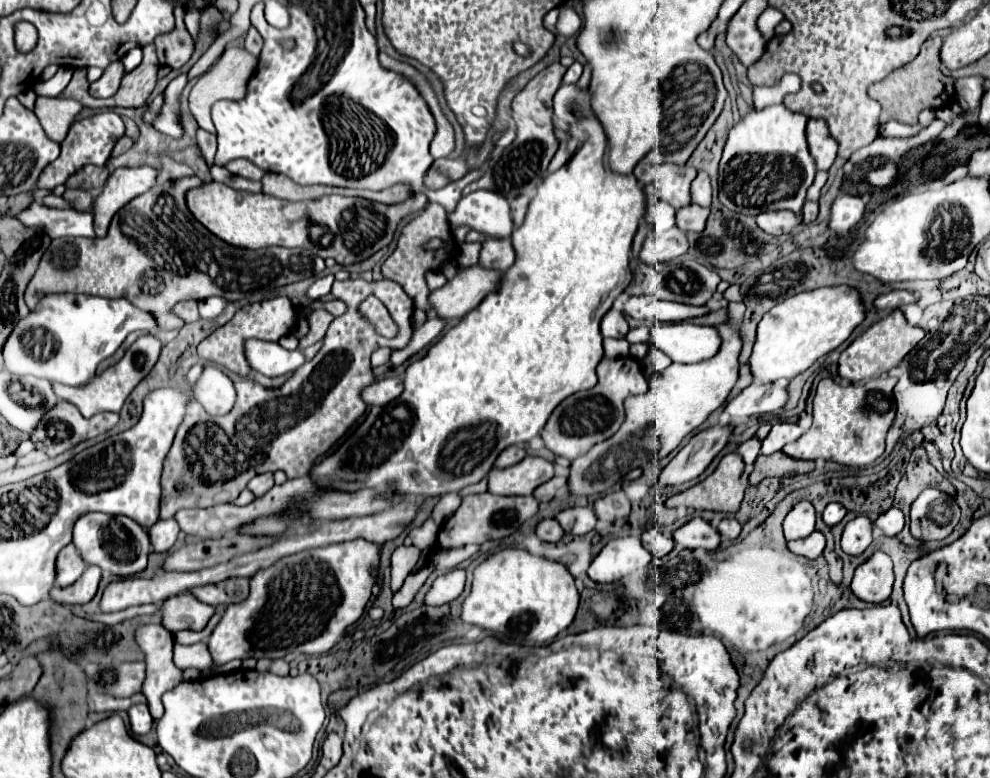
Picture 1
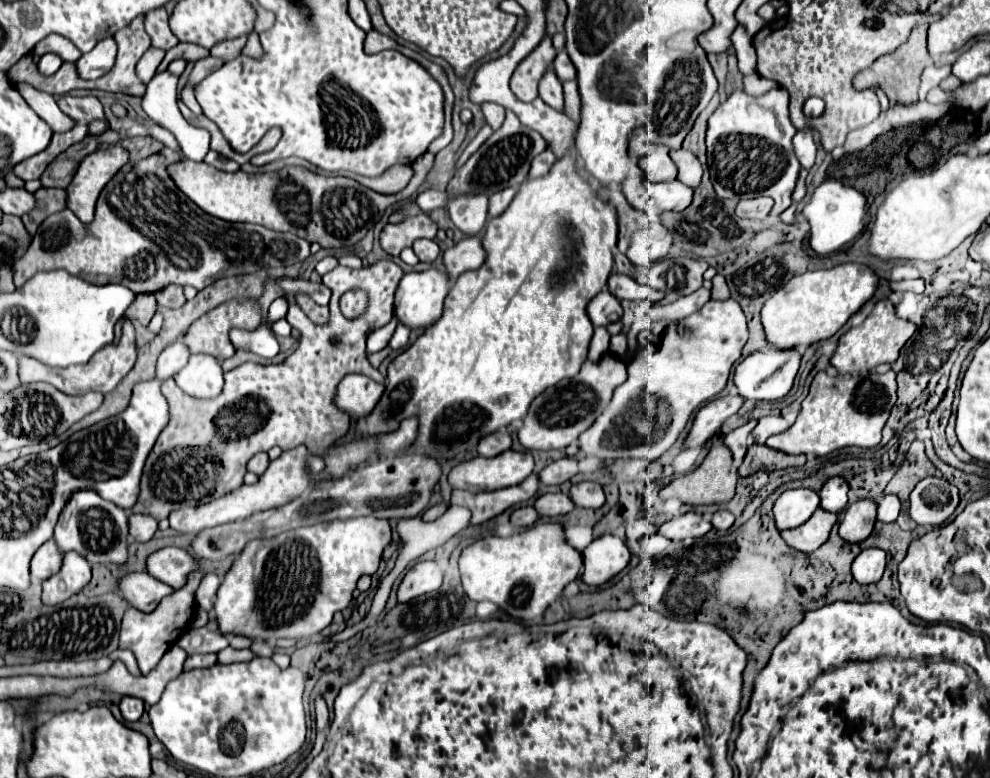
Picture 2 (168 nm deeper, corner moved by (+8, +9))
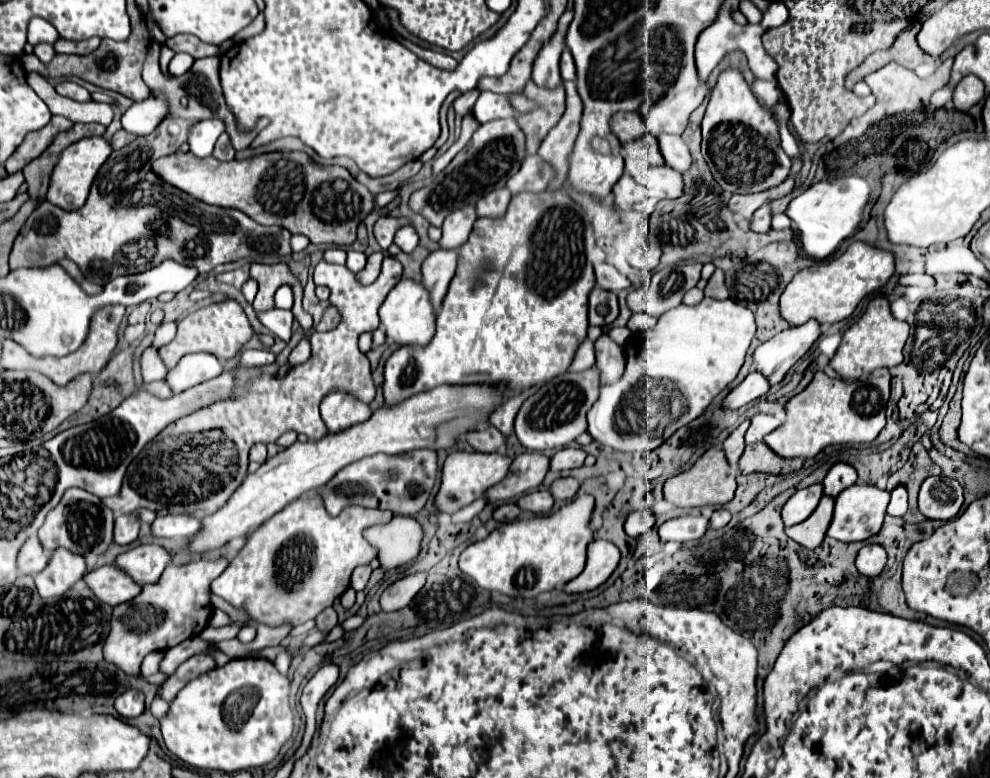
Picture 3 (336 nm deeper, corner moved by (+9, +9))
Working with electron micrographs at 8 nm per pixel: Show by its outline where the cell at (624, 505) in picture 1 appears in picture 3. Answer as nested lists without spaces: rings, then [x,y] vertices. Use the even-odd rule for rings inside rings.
[[[559,478],[553,482],[551,492],[559,502],[571,502],[581,490],[581,482],[575,478]]]

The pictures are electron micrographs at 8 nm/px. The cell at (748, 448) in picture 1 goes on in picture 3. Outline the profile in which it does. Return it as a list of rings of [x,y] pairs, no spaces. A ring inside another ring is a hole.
[[[745,420],[737,430],[733,430],[731,432],[731,436],[723,442],[723,450],[725,450],[725,454],[727,454],[727,460],[729,460],[729,464],[731,464],[731,468],[733,470],[737,470],[737,462],[739,462],[739,458],[741,458],[741,454],[743,454],[743,448],[745,448],[745,432],[747,432],[747,428],[749,428],[749,420]]]

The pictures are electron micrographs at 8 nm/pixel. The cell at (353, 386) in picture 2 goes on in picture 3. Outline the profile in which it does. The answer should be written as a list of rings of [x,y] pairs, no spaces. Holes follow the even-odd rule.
[[[343,390],[329,392],[321,402],[321,418],[325,420],[329,432],[339,432],[365,422],[371,418],[371,414],[373,412],[367,402],[361,402]]]

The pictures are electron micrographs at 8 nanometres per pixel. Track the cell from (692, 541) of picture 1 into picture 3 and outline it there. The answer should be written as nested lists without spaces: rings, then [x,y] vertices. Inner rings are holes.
[[[681,516],[675,520],[667,520],[659,528],[661,540],[675,540],[675,542],[689,542],[699,540],[707,530],[707,518],[703,516]]]

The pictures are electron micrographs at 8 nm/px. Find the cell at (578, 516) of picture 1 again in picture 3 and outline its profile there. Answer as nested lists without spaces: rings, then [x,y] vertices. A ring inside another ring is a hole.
[[[535,490],[521,496],[517,500],[517,506],[521,506],[521,510],[531,510],[533,514],[547,514],[553,510],[555,498],[549,490]]]

